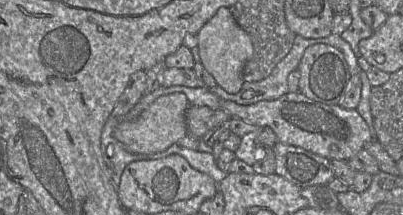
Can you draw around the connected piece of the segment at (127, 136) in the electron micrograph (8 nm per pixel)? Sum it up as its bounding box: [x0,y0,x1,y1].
[114,93,189,154]

